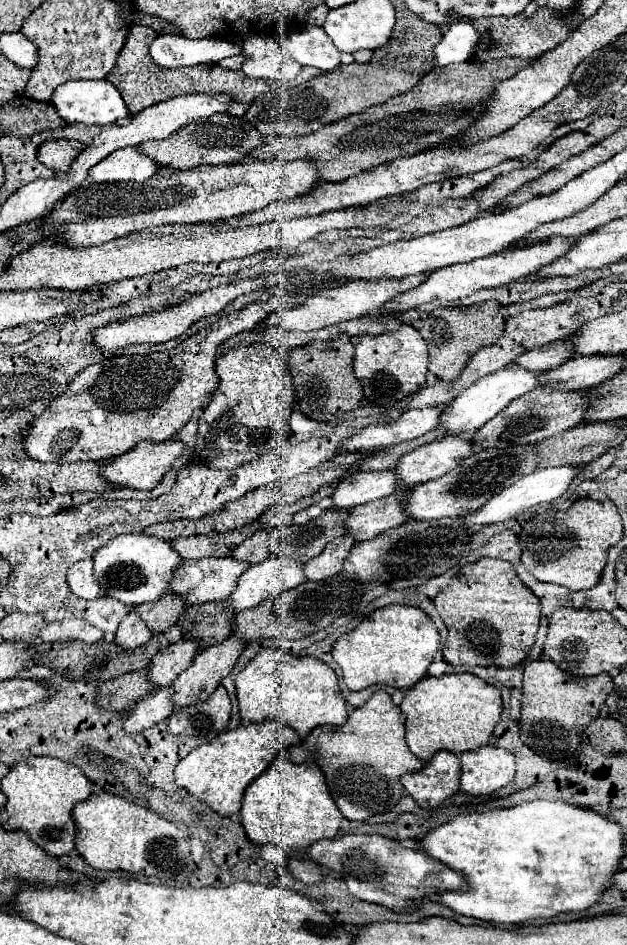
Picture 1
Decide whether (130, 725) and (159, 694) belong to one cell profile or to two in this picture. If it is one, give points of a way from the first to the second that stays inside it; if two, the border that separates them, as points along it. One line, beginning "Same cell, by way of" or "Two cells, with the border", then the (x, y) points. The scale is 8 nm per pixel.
Same cell, by way of (152, 703)

